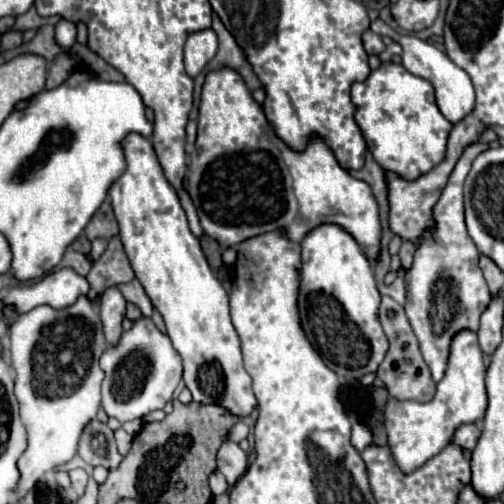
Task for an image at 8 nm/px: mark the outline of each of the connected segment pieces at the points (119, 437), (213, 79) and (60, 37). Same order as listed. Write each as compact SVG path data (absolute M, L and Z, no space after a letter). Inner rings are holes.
M119 428L119 430L115 432L115 440L117 440L119 452L121 452L121 454L127 454L129 448L131 448L131 436L129 436L123 428Z
M211 70L203 84L201 106L199 106L199 130L195 148L189 156L189 180L187 192L197 208L201 226L207 236L215 238L223 250L233 248L247 238L265 234L265 232L283 232L291 242L303 240L303 236L319 224L339 224L343 226L363 248L367 256L377 256L381 240L379 208L371 194L371 188L353 178L343 170L337 158L331 154L331 148L319 136L311 136L305 150L291 150L267 122L263 108L251 98L251 90L243 86L243 78L235 70Z
M61 20L57 26L55 26L55 38L57 42L65 48L65 50L71 50L71 46L75 44L75 24L69 22L69 20Z

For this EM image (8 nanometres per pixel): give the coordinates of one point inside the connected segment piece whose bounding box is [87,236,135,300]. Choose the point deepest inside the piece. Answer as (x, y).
(113, 268)

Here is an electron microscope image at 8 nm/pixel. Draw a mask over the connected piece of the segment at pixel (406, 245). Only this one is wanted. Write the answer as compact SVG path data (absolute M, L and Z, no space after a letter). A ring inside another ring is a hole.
M409 241L402 243L398 255L404 271L407 271L411 267L415 250L415 246Z

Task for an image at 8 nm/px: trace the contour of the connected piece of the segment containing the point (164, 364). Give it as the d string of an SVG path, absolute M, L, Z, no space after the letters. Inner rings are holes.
M141 318L133 322L133 328L127 330L117 346L109 346L101 356L101 368L105 380L101 384L103 410L107 416L117 418L121 424L127 420L143 418L153 410L161 410L171 398L181 382L181 358L171 346L169 336L161 334L151 318Z

